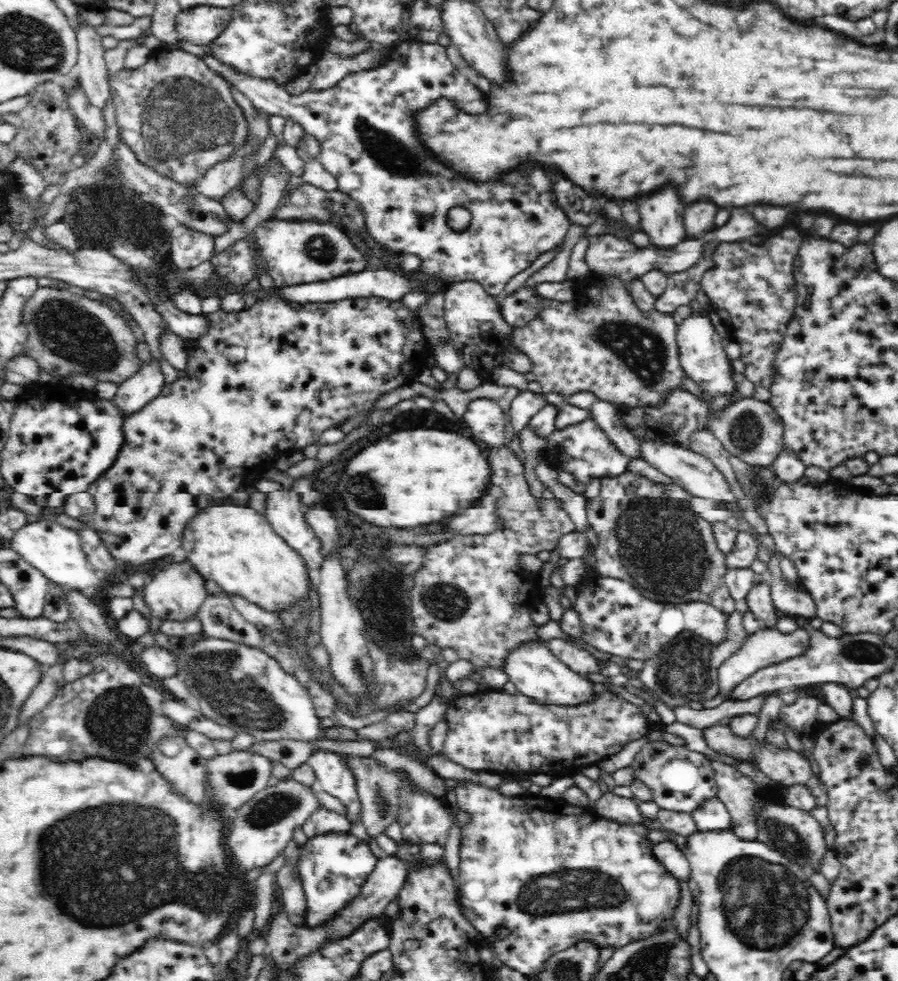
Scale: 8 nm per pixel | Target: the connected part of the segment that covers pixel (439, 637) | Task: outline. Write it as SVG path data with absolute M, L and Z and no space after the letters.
M510 447L491 448L488 453L488 464L492 470L492 486L496 486L503 495L497 502L498 514L503 518L503 529L491 533L457 536L430 545L427 548L427 559L418 574L414 576L411 590L411 614L414 619L415 634L442 649L455 648L460 659L473 663L474 670L483 667L500 668L508 648L520 644L522 640L539 640L537 628L531 619L535 606L542 602L539 586L534 573L521 567L519 556L523 553L536 555L546 550L552 551L560 536L575 530L575 525L561 506L561 501L534 497L525 480L525 466Z

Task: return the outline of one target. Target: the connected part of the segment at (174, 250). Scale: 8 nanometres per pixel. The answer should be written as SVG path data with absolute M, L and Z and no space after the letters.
M179 225L168 233L170 260L179 269L191 269L214 253L214 237Z

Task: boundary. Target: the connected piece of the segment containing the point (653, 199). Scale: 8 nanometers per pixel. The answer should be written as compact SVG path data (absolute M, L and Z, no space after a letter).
M672 188L642 197L637 207L640 230L648 234L652 246L669 249L685 240L682 219L685 207L676 200Z

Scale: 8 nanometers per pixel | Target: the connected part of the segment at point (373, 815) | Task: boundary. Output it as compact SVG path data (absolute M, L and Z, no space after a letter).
M340 754L344 759L344 766L348 769L352 778L356 779L356 792L361 802L362 823L366 833L378 837L384 834L387 827L392 823L398 823L403 815L404 796L415 794L416 791L424 791L414 785L409 779L408 773L402 770L392 770L380 764L371 756L349 756Z

